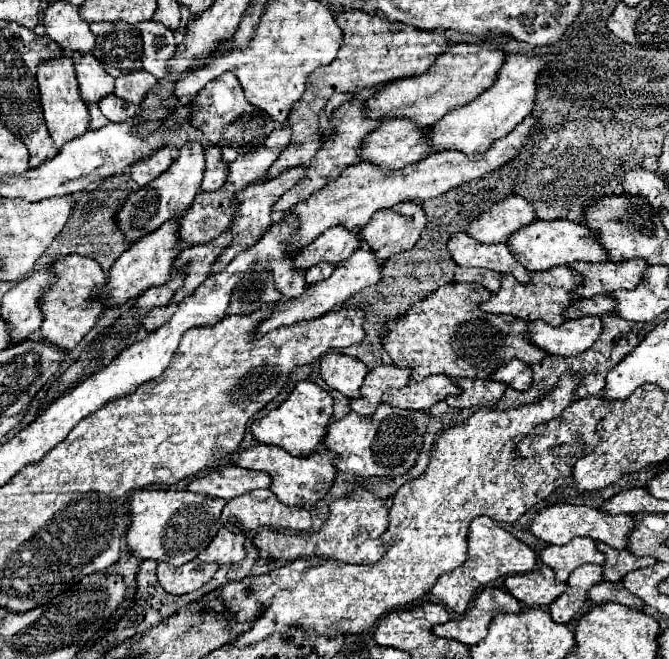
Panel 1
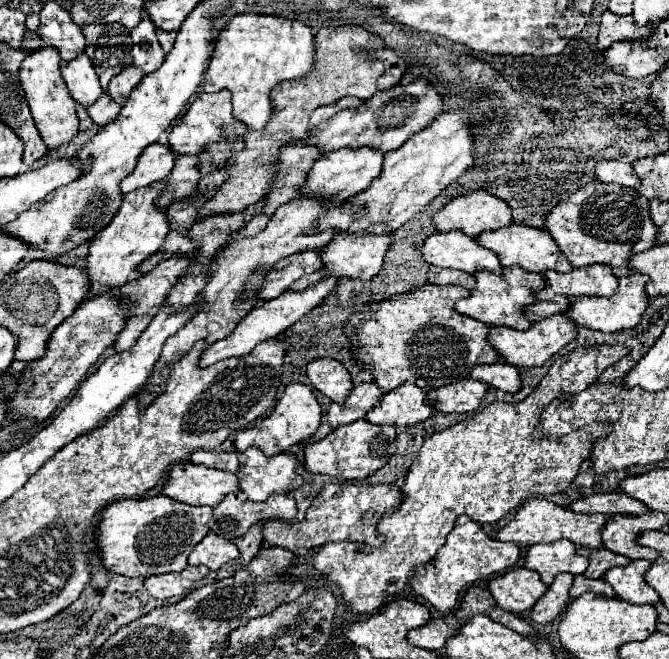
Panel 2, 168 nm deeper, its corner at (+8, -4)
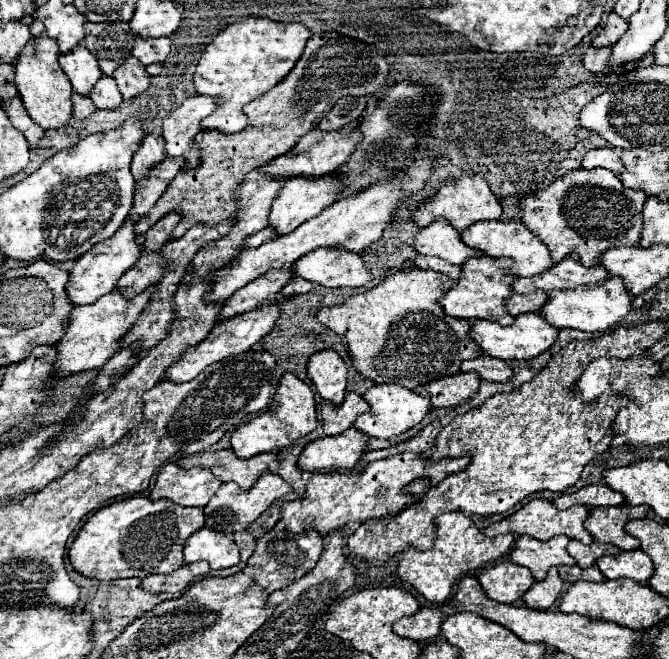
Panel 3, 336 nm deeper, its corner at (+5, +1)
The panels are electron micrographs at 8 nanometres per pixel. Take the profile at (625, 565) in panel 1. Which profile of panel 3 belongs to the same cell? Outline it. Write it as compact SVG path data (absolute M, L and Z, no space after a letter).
M570 541L568 553L576 559L576 563L582 569L588 569L588 567L592 567L596 563L596 559L600 559L604 555L616 555L616 553L620 553L620 549L616 545L598 543L598 541L594 541L592 545L584 545L580 541Z

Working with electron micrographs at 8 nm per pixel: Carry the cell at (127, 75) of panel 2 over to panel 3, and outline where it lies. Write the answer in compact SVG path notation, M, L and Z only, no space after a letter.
M128 57L124 61L124 65L114 71L114 79L120 87L122 97L124 99L134 99L136 95L140 95L148 89L152 77L148 75L146 67L136 57Z

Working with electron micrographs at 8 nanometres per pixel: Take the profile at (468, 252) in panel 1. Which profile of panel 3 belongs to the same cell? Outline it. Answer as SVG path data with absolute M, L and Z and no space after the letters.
M438 219L436 223L420 229L414 245L416 245L416 251L420 255L442 257L454 265L462 265L470 257L482 257L484 255L480 249L468 247L462 241L460 233L452 227L452 223L448 223L448 219Z

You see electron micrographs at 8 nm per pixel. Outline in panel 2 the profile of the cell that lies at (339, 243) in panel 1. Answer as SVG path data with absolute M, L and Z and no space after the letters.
M305 250L299 254L293 254L289 258L279 260L265 276L265 284L261 286L261 292L257 292L257 296L261 296L261 300L269 300L269 298L277 298L281 296L285 290L289 290L289 286L301 278L303 274L311 274L315 270L321 270L321 258L319 252L313 250Z

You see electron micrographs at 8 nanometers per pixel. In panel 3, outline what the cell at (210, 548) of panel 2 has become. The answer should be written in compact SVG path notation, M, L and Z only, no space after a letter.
M202 527L186 541L184 559L186 563L204 559L212 569L226 569L240 563L240 551L228 535Z

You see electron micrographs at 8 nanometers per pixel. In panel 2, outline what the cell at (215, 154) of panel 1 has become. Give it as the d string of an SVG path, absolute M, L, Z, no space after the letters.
M179 156L175 160L173 172L167 176L167 184L157 198L157 208L167 208L167 204L187 198L195 192L201 174L197 170L197 156Z

